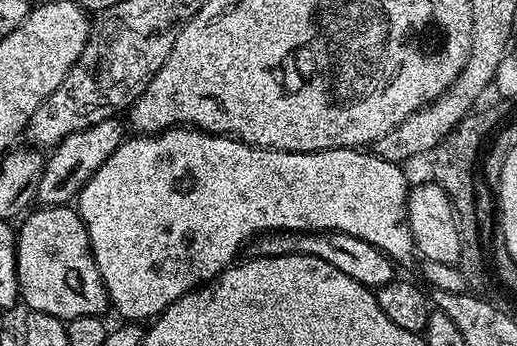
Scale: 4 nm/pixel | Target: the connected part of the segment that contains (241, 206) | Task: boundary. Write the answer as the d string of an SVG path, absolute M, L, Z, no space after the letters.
M182 125L180 127L169 127L165 131L159 131L155 135L138 134L136 137L126 138L120 143L99 165L99 169L83 185L80 195L75 200L75 210L80 215L83 225L87 229L89 244L95 257L95 265L99 265L99 273L105 282L105 288L109 294L112 310L118 311L125 321L152 321L158 315L167 310L170 303L181 299L188 291L195 291L198 287L214 280L221 272L232 267L238 262L241 246L244 243L252 244L254 240L271 231L342 231L351 237L359 237L375 249L379 249L393 260L394 264L409 263L415 259L415 248L413 245L413 234L409 224L407 205L409 204L409 193L411 183L405 180L405 175L400 166L391 161L383 161L383 157L373 154L369 149L358 149L356 147L336 147L326 151L276 151L266 147L256 147L245 143L241 139L235 139L231 135L214 135L212 131L198 131L196 127Z

